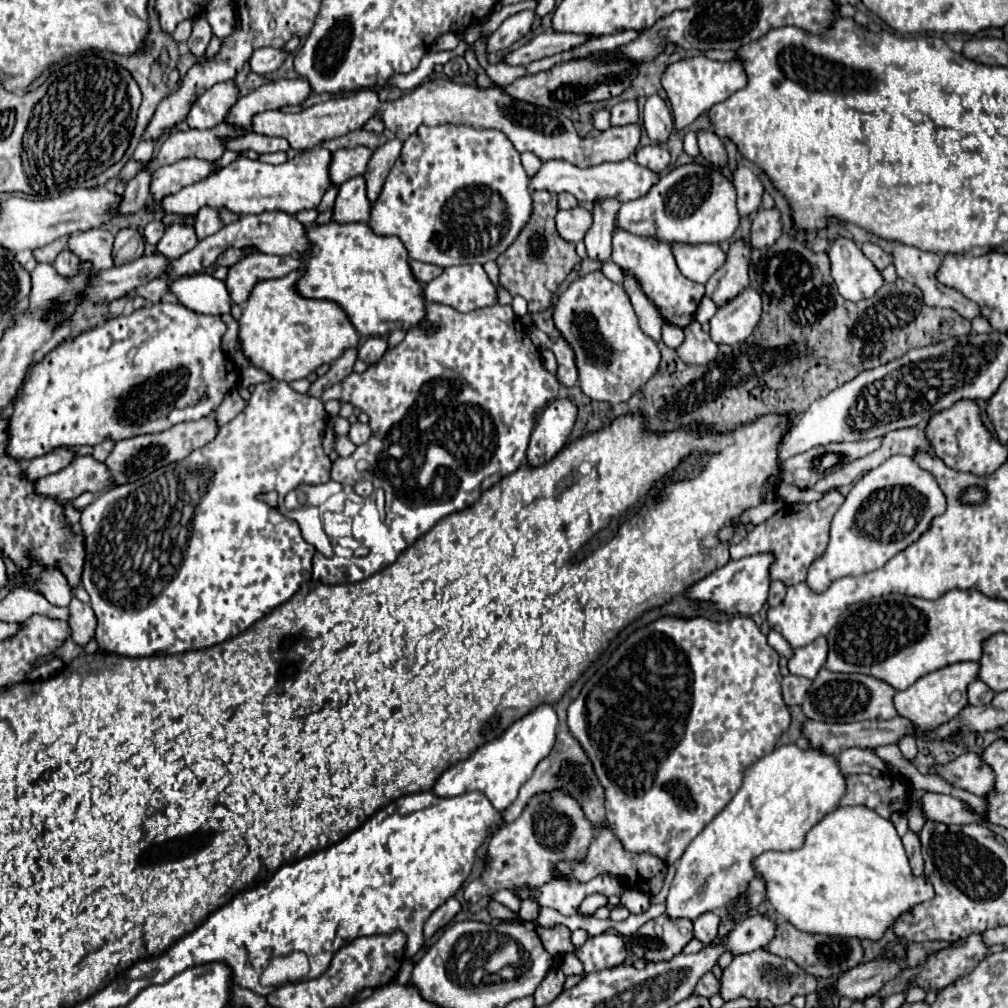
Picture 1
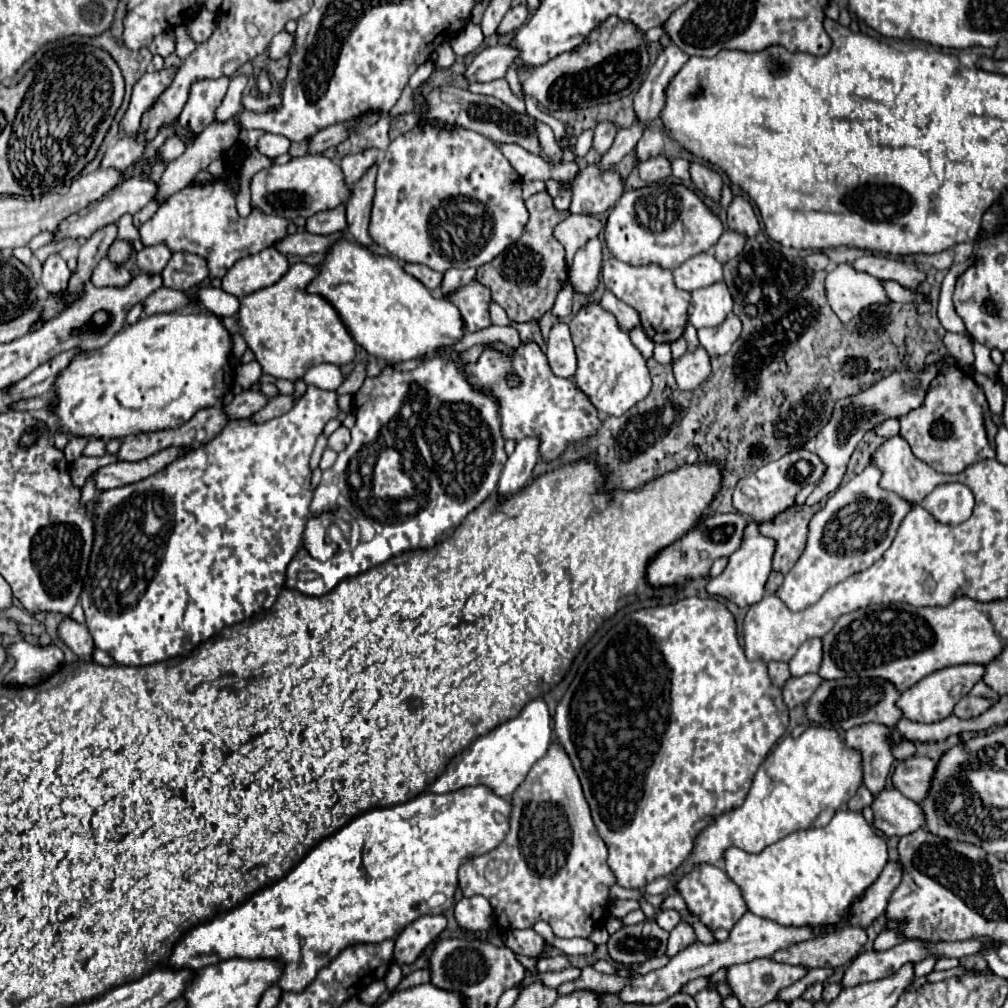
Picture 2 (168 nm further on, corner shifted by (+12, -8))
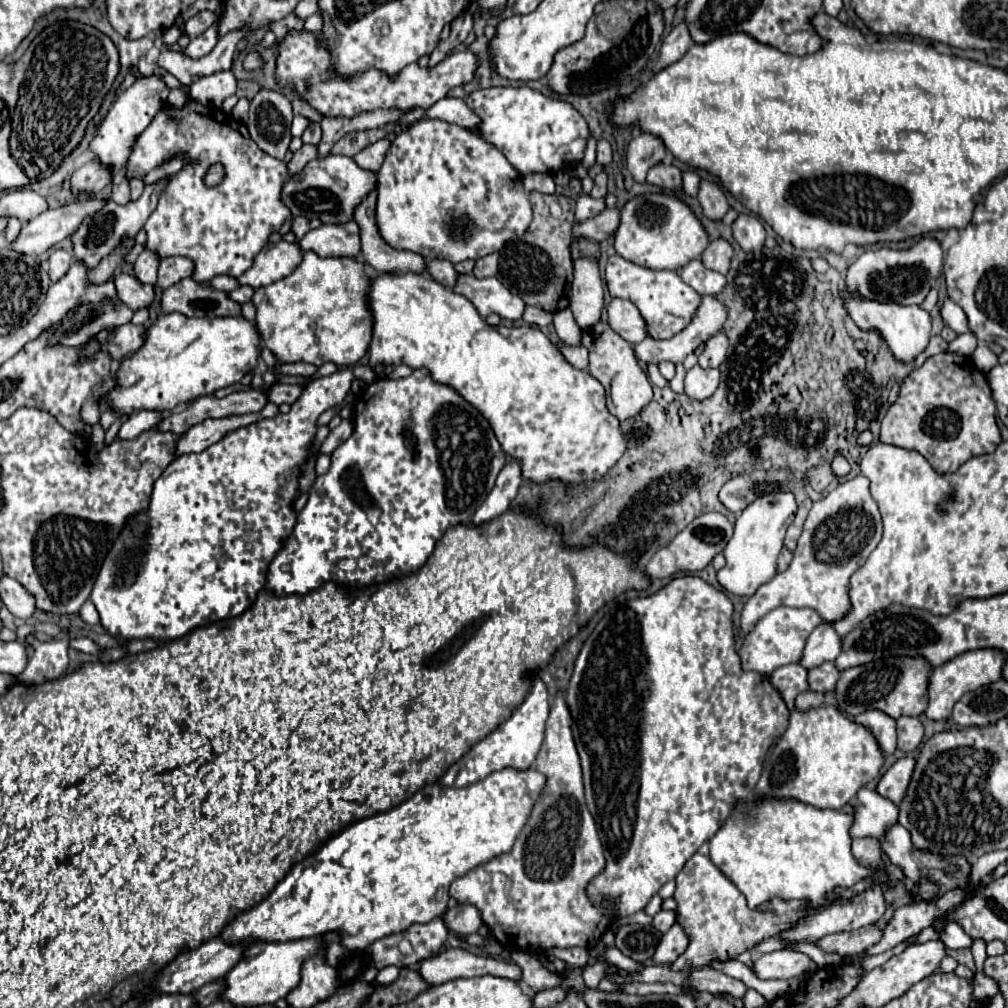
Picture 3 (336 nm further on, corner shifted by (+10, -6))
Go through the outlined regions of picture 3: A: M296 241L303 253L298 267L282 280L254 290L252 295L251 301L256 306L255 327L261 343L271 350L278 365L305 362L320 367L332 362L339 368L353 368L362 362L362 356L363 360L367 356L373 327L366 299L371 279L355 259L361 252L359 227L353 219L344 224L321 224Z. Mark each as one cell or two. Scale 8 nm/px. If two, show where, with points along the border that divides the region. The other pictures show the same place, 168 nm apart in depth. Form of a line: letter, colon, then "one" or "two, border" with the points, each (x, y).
A: two, border (303, 253), (311, 250), (321, 257), (344, 256), (354, 258)

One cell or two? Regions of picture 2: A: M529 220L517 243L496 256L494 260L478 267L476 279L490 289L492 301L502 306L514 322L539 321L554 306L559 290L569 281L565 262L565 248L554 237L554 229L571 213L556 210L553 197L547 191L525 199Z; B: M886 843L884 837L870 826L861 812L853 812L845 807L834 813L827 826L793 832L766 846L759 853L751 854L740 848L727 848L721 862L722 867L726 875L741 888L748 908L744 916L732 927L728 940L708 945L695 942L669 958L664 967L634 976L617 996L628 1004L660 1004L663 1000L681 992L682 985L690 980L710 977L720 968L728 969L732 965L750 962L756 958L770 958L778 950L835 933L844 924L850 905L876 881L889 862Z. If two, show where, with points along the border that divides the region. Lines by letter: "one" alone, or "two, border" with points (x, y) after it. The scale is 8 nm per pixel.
A: one
B: two, border (748, 911), (786, 926), (810, 925), (816, 929), (827, 928), (830, 925), (839, 926)

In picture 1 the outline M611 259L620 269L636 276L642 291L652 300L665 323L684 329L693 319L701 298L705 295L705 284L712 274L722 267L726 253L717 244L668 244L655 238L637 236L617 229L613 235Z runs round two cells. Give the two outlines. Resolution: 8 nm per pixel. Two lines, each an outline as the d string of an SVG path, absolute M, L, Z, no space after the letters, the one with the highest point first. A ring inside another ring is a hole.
M617 229L613 235L611 259L620 269L636 276L642 284L642 291L652 300L665 323L684 329L693 319L701 298L705 295L705 285L693 282L681 274L671 250L671 244L655 238L637 236Z
M674 243L671 250L681 274L702 285L707 284L707 280L726 260L726 253L721 250L719 243Z

